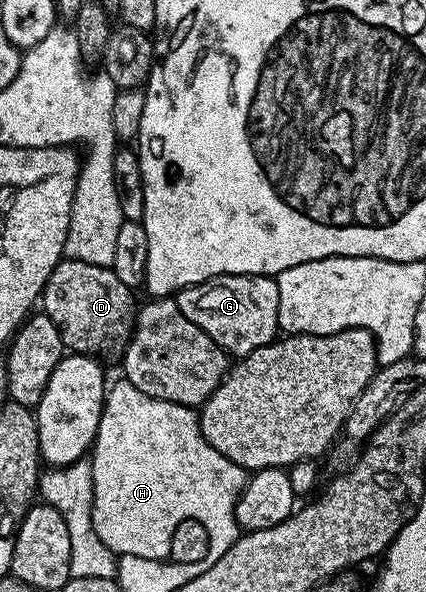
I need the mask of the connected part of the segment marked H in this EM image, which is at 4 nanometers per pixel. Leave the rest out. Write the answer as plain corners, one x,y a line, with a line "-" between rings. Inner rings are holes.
125,379
111,384
106,390
106,402
100,415
100,427
96,431
96,439
92,446
89,463
92,467
92,483
94,484
94,498
92,499
92,527
96,527
96,535
107,545
115,555
140,555
140,559
156,559
165,561
169,558
169,548
172,542
172,533
183,522
187,514
180,511
174,504
185,498
192,501
188,516
198,520
198,515
206,507
206,449
198,449
194,441
186,441
186,413
191,409
189,405
177,405
171,401
161,401
152,395
144,395
132,383

